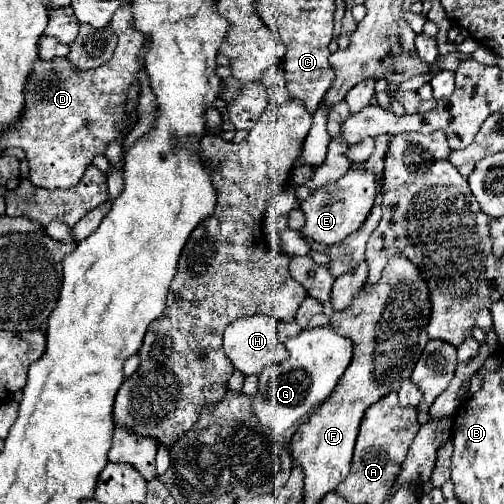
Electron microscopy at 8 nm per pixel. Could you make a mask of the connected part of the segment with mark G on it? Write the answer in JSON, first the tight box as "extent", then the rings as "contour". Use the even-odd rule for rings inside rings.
{"extent":[250,328,352,434],"contour":[[[312,328],[300,332],[296,338],[290,338],[288,352],[290,356],[284,362],[266,368],[258,376],[258,392],[254,394],[250,408],[258,422],[274,434],[284,434],[334,392],[340,376],[351,362],[352,341],[330,328]]]}

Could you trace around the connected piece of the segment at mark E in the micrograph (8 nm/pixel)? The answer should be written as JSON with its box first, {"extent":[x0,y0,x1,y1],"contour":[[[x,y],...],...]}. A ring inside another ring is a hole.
{"extent":[300,168,376,244],"contour":[[[362,168],[348,170],[336,184],[326,184],[318,190],[314,190],[302,204],[300,210],[304,210],[306,224],[302,226],[302,236],[310,238],[320,244],[336,244],[356,232],[362,222],[370,216],[370,210],[374,206],[376,198],[376,176],[374,172]]]}

